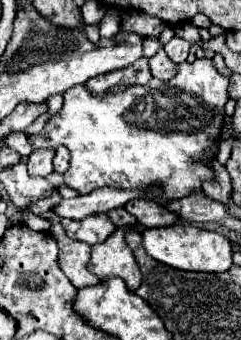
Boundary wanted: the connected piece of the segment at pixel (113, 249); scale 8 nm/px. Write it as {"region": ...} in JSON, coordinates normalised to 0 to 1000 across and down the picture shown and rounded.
{"region":[[[485,671],[427,718],[386,724],[369,794],[419,824],[494,812],[519,824],[527,847],[560,859],[585,835],[585,800],[544,729],[510,700],[510,682],[510,671]]]}

